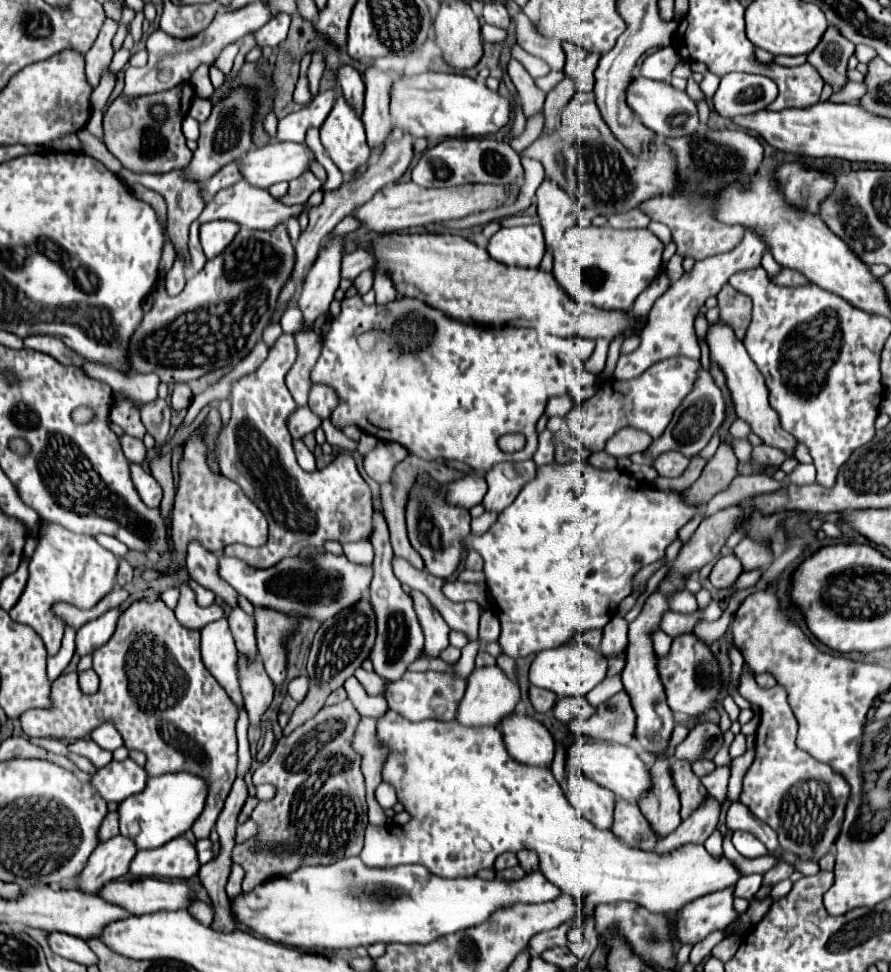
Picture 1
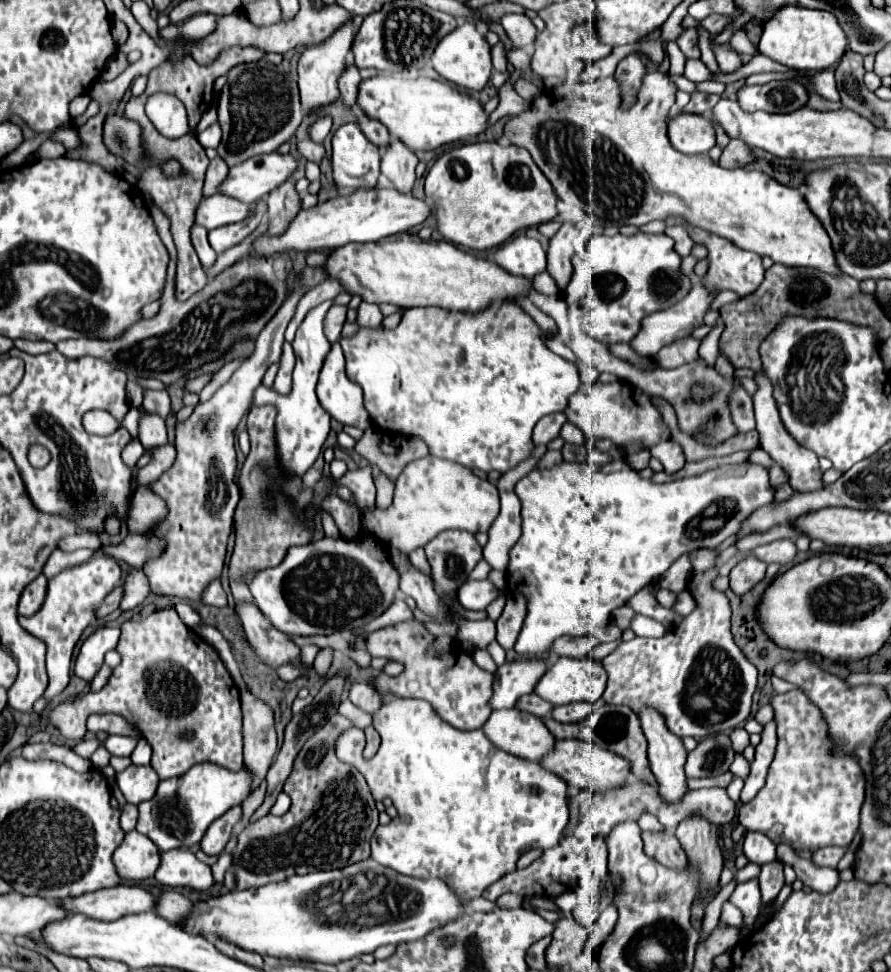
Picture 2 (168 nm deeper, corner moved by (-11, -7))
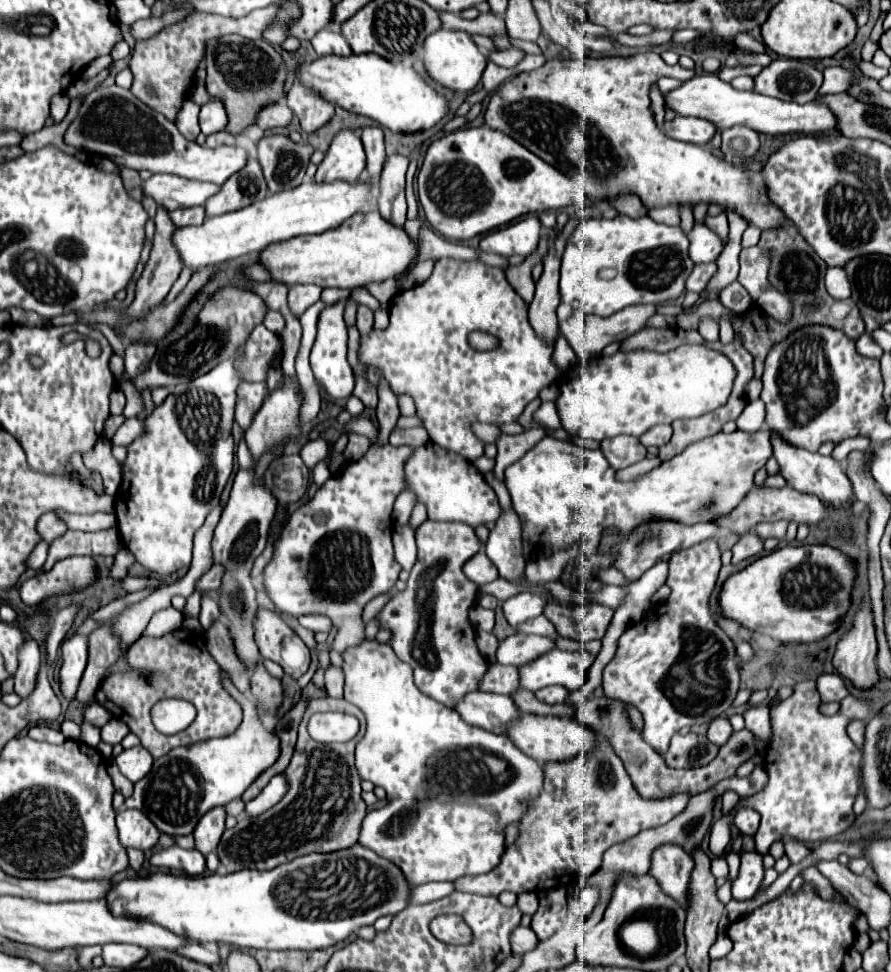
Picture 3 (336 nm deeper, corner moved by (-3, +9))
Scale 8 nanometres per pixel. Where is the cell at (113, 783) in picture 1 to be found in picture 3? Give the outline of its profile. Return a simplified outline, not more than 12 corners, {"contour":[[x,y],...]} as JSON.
{"contour":[[143,746],[123,750],[115,760],[121,774],[139,782],[153,756]]}

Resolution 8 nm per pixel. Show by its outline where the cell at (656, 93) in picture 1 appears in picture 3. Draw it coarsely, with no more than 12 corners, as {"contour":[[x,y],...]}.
{"contour":[[699,118],[665,122],[669,138],[705,146],[717,128]]}

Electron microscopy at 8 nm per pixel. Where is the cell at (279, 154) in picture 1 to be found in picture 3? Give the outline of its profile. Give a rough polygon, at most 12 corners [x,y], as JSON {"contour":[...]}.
{"contour":[[117,84],[83,98],[65,142],[137,172],[223,184],[241,146],[187,140]]}

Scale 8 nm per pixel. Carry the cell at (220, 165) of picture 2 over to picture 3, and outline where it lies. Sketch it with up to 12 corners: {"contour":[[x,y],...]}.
{"contour":[[221,132],[207,136],[205,146],[217,148],[223,144],[237,144],[237,136],[231,132]]}

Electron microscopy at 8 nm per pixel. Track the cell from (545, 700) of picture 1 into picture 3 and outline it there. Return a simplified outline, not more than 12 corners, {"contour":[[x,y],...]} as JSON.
{"contour":[[489,664],[481,692],[513,694],[519,688],[515,666]]}

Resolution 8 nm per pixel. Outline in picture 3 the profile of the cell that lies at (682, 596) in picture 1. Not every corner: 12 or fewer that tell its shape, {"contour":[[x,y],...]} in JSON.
{"contour":[[603,568],[599,582],[615,584],[621,588],[629,586],[625,576],[615,568]]}

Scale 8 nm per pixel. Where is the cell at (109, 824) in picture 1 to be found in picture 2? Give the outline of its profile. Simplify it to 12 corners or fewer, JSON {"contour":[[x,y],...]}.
{"contour":[[125,804],[121,812],[123,832],[131,832],[137,824],[137,806]]}

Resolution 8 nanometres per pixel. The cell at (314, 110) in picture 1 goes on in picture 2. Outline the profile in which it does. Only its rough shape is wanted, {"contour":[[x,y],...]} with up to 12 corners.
{"contour":[[351,64],[339,78],[341,100],[347,108],[357,104],[359,70]]}

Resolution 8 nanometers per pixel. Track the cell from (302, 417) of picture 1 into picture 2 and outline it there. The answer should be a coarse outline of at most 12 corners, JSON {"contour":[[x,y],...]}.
{"contour":[[333,300],[311,308],[293,340],[293,390],[259,386],[251,406],[275,404],[287,472],[305,474],[331,430],[316,385]]}

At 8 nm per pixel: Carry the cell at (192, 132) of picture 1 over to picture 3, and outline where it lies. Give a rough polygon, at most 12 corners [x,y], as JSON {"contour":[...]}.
{"contour":[[221,102],[201,108],[199,124],[205,136],[227,126]]}

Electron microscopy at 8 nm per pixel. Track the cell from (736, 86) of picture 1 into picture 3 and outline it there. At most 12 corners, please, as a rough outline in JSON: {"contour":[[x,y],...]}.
{"contour":[[777,58],[755,76],[755,92],[807,104],[823,72],[807,60]]}

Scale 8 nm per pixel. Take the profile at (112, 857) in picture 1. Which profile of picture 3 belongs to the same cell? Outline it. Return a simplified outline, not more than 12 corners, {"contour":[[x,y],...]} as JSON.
{"contour":[[143,812],[117,814],[125,848],[151,850],[159,830]]}

